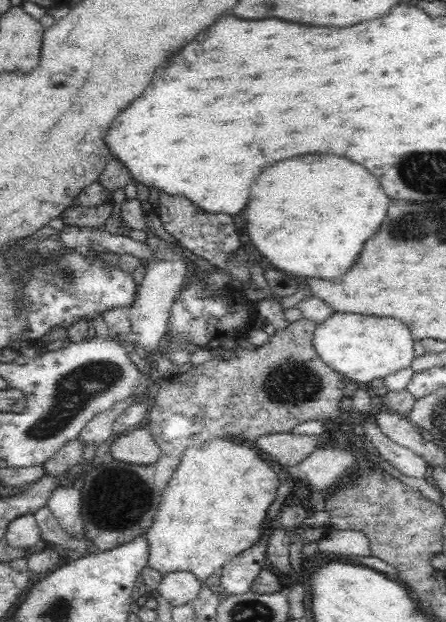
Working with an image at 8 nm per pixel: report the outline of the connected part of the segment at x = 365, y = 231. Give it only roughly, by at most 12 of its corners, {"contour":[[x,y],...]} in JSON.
{"contour":[[331,154],[251,186],[253,246],[299,280],[343,274],[389,198]]}

